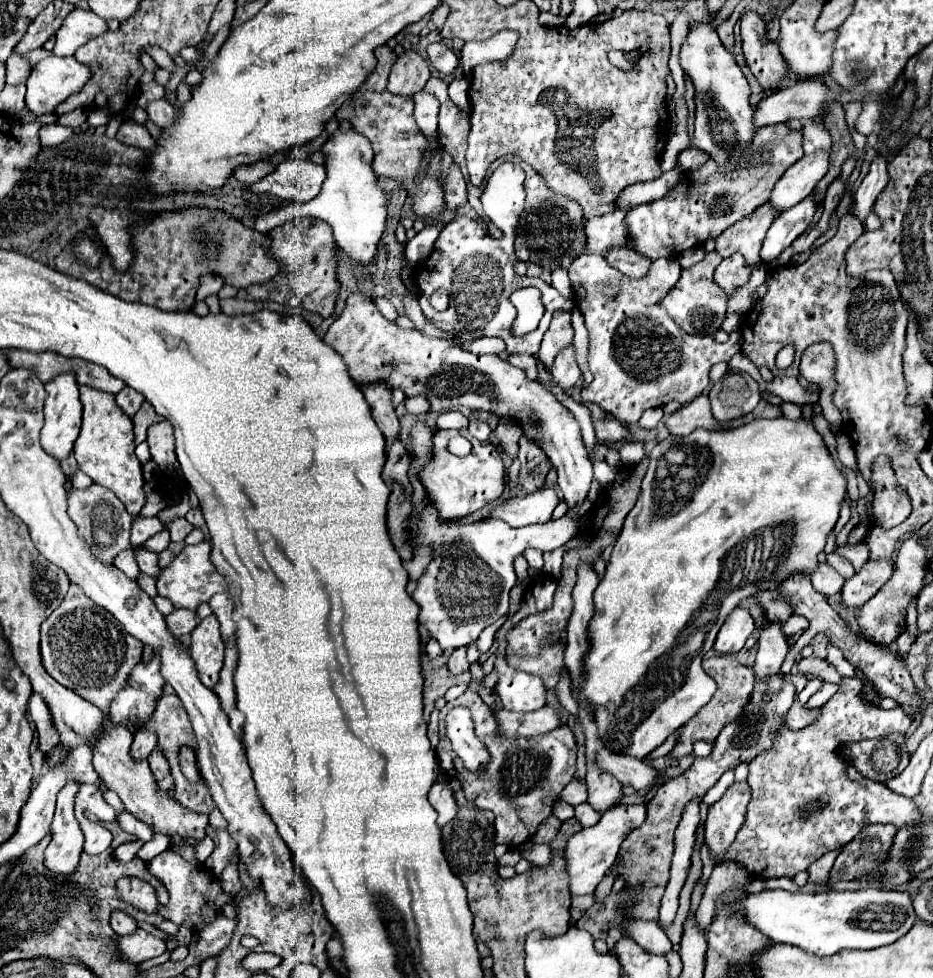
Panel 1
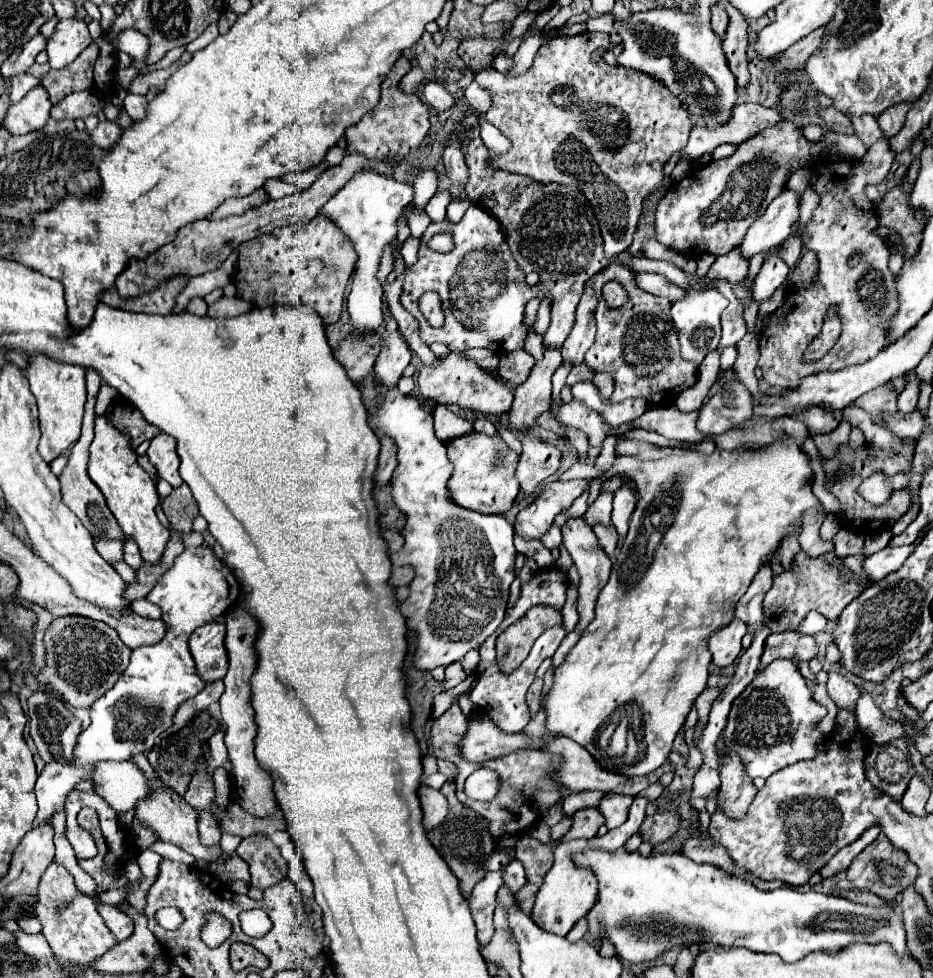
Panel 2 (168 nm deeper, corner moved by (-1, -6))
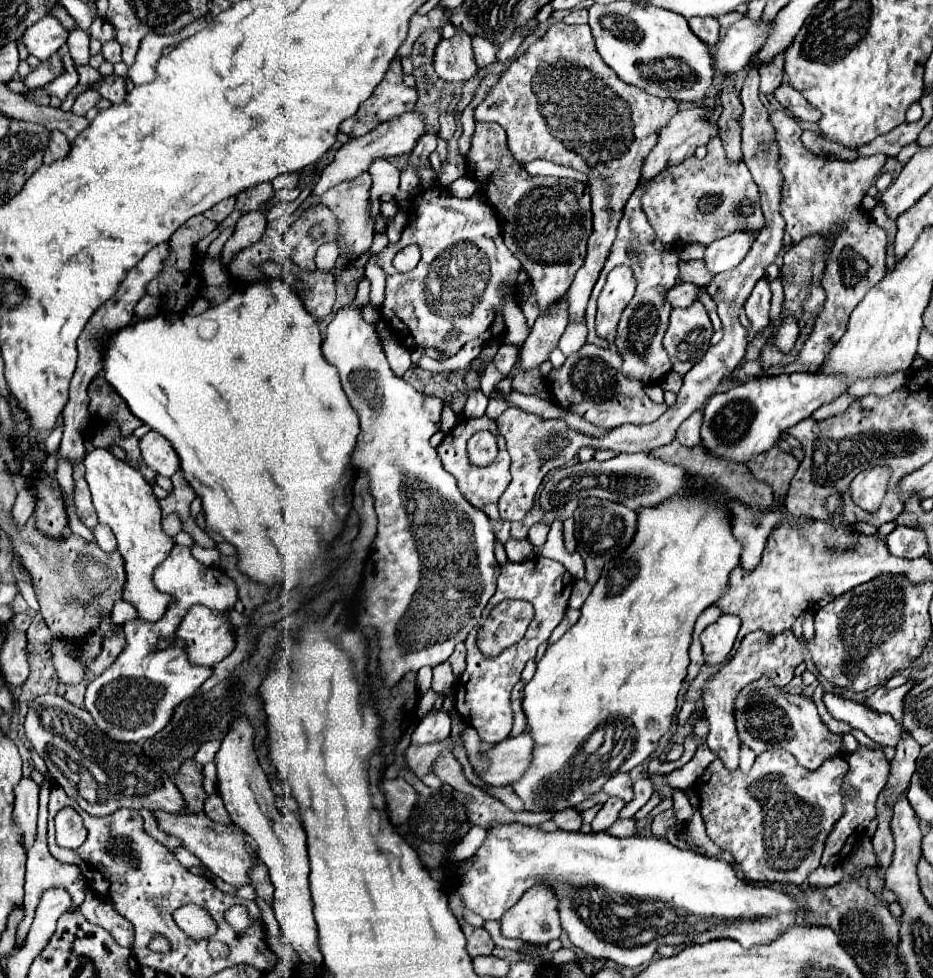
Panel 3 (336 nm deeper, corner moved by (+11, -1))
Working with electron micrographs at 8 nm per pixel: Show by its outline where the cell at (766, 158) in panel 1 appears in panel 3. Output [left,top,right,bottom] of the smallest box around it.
[642,138,764,246]

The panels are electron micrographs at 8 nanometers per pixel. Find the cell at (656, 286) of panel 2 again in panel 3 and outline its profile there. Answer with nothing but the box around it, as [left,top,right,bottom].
[668,284,698,308]

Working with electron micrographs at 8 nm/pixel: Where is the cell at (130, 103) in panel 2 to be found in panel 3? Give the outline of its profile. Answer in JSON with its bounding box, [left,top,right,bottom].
[98,74,126,104]

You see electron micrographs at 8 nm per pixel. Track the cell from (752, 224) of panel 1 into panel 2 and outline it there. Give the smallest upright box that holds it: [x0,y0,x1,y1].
[708,247,750,283]

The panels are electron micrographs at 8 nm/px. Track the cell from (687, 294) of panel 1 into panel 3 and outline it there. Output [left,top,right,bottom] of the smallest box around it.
[664,302,712,376]

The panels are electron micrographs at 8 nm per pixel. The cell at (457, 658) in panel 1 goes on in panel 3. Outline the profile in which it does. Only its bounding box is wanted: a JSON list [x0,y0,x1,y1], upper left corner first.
[432,662,456,696]

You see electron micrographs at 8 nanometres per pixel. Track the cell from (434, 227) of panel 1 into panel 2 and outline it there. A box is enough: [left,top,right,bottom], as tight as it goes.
[446,201,470,223]

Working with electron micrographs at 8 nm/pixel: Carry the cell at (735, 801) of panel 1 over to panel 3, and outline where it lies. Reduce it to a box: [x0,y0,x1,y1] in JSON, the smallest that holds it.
[702,630,802,770]

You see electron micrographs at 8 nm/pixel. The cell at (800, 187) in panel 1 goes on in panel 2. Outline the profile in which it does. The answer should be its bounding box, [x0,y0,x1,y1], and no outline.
[742,187,800,257]

